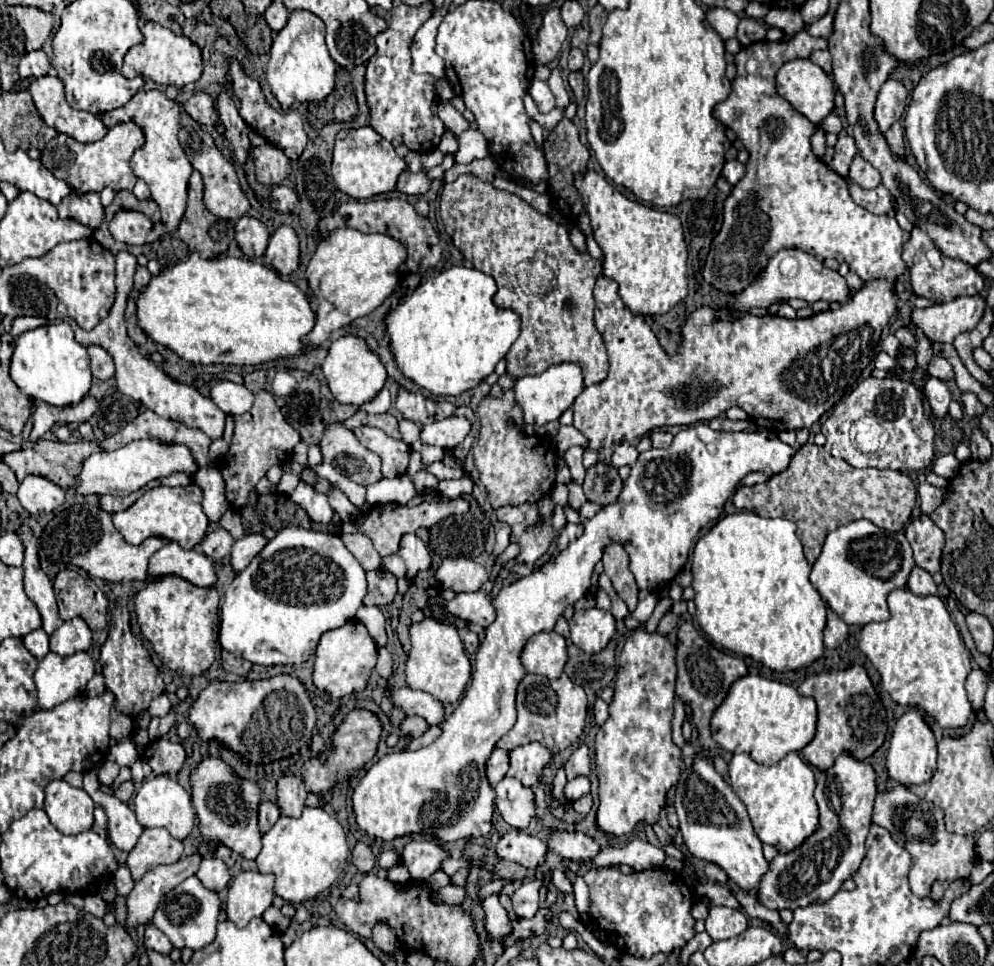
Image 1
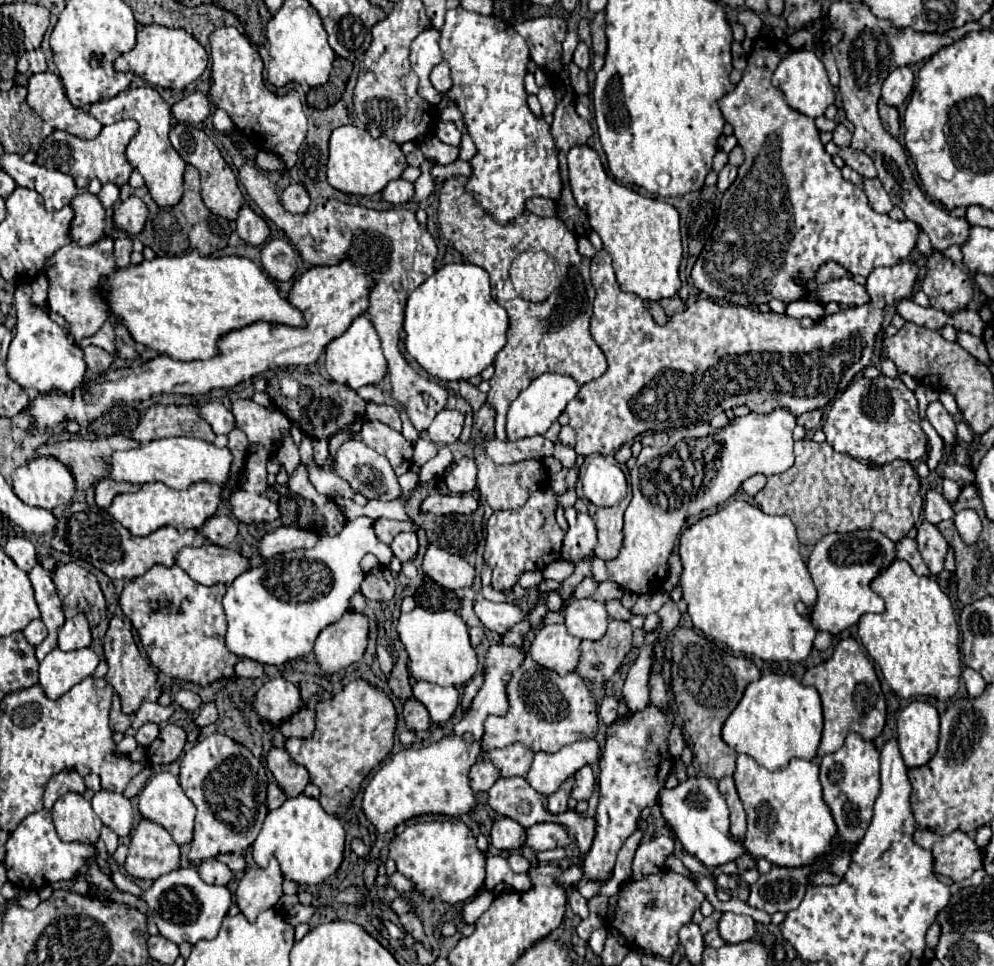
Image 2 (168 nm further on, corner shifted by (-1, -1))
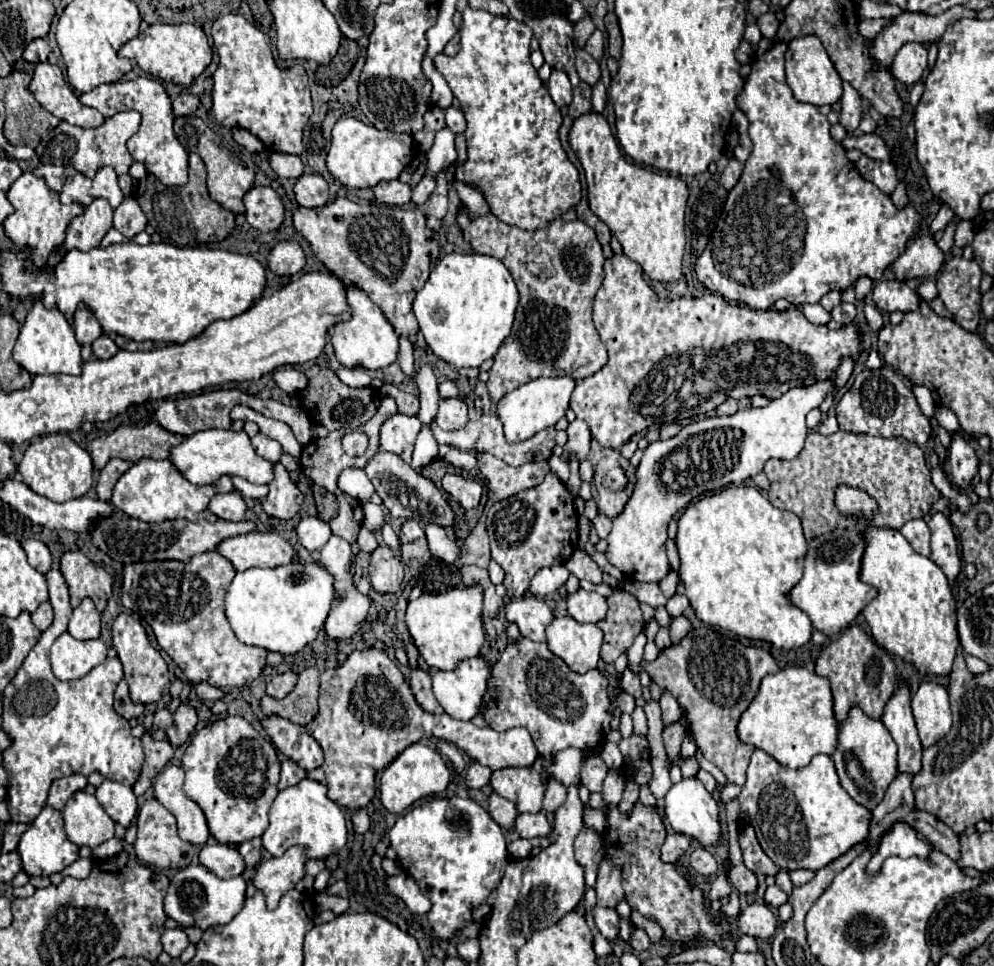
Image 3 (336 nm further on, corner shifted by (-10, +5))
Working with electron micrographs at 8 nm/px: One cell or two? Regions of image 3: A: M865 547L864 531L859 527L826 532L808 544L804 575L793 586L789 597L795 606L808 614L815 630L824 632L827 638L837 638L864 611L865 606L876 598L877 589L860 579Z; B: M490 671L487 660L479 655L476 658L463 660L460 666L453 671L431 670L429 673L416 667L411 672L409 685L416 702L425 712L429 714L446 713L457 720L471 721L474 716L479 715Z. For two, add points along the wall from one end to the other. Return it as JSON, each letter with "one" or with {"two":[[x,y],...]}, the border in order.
{"A":"one","B":{"two":[[430,672],[433,696],[443,712]]}}

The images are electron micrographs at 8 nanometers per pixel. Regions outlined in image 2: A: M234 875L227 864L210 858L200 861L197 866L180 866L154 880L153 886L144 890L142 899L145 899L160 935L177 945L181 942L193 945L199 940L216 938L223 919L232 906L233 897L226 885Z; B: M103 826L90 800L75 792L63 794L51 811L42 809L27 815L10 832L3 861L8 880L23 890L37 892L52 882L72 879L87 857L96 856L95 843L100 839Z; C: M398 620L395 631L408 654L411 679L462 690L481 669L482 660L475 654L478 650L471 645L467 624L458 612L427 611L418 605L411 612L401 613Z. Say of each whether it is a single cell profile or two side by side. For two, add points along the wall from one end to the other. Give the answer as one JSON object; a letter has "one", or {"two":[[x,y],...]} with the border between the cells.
{"A":{"two":[[197,866],[197,873],[208,883],[225,885]]},"B":{"two":[[50,811],[52,824],[56,834],[61,839],[68,842],[78,841],[94,847]]},"C":"one"}

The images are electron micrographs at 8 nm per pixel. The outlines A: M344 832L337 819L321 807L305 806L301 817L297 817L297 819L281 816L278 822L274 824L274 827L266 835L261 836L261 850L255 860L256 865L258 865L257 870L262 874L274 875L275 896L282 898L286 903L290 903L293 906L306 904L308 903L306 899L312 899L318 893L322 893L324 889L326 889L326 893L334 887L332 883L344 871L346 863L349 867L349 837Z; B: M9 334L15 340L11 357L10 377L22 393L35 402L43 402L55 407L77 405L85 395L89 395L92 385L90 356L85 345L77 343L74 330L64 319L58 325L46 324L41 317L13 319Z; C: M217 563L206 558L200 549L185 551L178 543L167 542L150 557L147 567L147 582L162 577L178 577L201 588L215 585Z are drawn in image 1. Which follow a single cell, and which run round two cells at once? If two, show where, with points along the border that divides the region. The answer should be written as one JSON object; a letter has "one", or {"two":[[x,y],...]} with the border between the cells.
{"A":"one","B":{"two":[[47,324],[20,333],[15,338]]},"C":"one"}

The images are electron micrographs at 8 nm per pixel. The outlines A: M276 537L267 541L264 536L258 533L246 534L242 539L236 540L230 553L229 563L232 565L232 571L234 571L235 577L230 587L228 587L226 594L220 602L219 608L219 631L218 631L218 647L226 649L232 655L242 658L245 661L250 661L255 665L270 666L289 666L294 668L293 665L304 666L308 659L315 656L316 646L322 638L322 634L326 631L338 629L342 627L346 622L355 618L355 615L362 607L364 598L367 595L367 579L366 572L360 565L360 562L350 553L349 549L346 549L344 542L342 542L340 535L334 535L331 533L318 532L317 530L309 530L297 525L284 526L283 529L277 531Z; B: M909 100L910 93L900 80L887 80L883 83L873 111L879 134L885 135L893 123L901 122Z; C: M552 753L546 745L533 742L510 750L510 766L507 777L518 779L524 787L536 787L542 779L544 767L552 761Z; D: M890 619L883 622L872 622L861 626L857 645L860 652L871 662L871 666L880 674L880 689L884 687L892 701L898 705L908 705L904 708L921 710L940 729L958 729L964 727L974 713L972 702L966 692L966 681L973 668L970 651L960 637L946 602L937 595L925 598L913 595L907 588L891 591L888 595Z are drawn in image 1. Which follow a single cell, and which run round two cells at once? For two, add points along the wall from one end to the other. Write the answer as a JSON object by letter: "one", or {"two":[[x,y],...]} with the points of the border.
{"A":{"two":[[267,541],[247,565],[235,574]]},"B":"one","C":"one","D":"one"}

